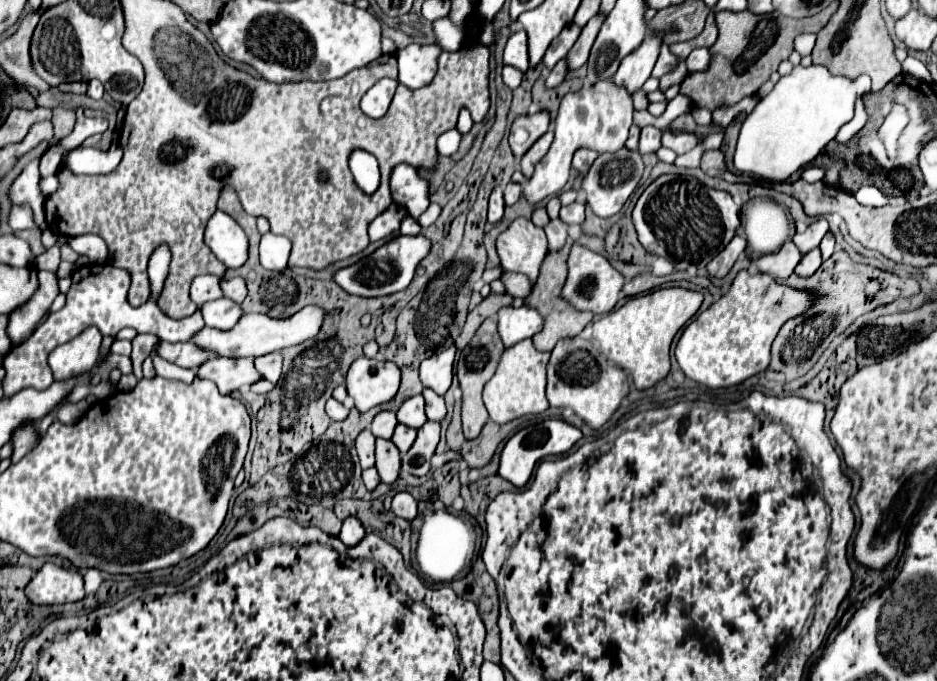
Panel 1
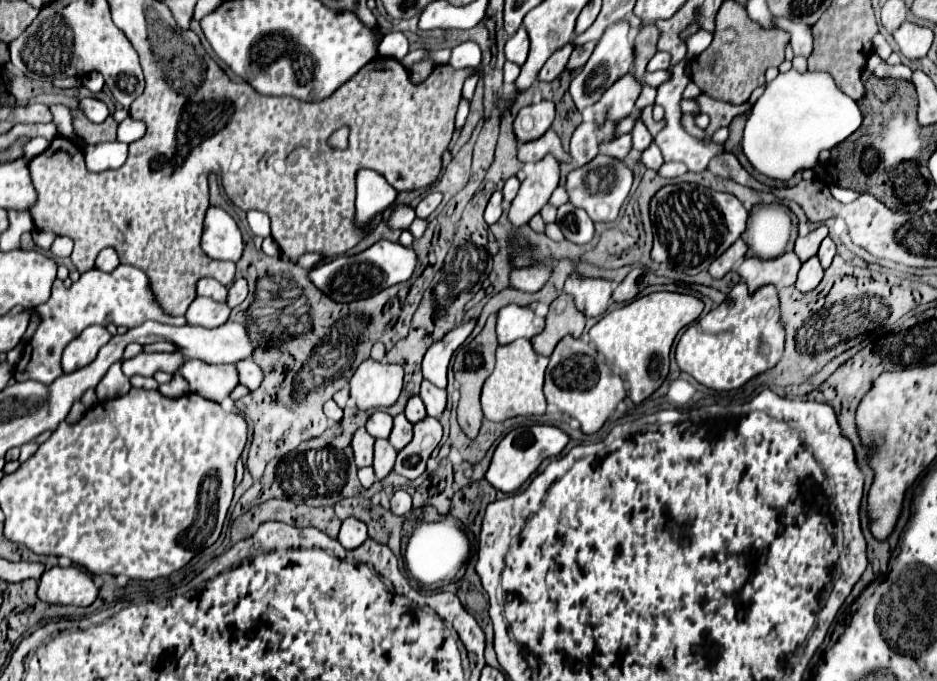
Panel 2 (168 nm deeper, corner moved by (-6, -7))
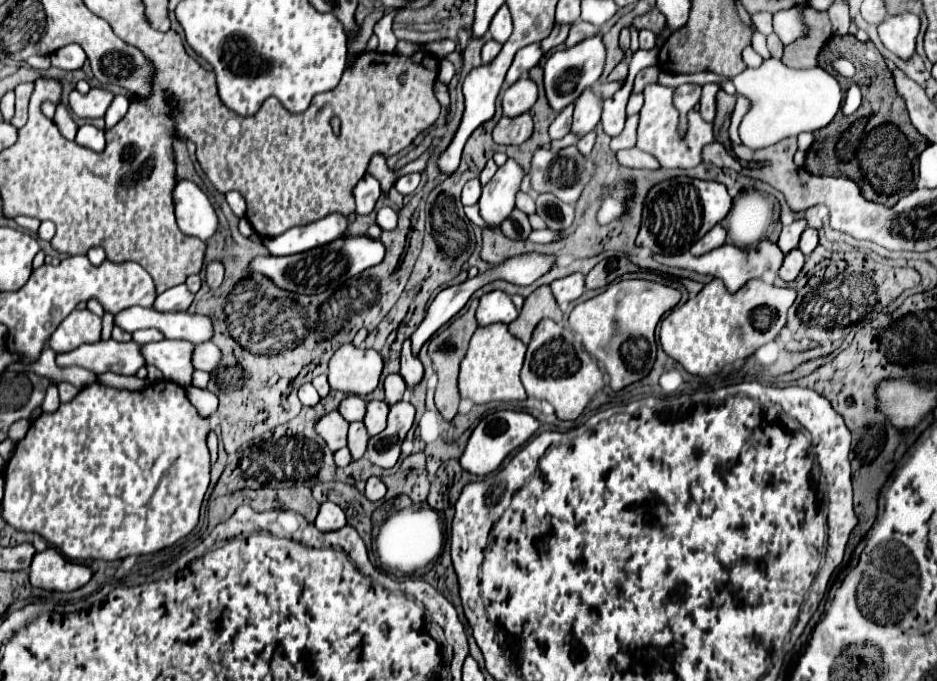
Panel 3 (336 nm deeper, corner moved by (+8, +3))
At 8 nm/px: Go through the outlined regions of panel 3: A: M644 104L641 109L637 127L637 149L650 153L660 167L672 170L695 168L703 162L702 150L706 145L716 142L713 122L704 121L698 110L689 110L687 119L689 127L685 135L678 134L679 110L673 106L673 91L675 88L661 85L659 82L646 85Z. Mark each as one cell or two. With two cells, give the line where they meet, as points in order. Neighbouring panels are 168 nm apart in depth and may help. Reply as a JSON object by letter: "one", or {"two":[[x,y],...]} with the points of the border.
{"A":"one"}

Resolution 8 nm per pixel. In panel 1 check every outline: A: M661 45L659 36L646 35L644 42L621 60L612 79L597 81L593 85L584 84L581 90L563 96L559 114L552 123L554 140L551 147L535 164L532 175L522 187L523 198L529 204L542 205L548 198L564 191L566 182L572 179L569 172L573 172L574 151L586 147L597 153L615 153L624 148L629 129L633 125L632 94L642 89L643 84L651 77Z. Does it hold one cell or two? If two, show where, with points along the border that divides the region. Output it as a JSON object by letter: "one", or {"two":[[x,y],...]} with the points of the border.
{"A":{"two":[[612,79],[615,85],[631,94]]}}

